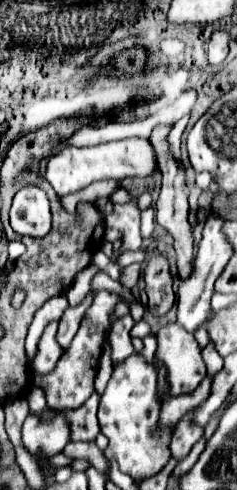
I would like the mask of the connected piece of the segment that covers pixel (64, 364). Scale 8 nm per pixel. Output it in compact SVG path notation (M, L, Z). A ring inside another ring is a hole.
M100 291L94 297L94 303L88 309L86 317L82 319L80 329L78 329L76 337L72 339L70 347L60 357L56 369L50 375L32 373L32 383L44 387L46 401L48 401L50 409L68 409L68 407L76 409L94 393L94 379L96 379L96 373L98 373L98 359L102 355L104 335L112 325L112 313L114 313L114 309L120 301L122 301L120 295L116 295L112 291Z

